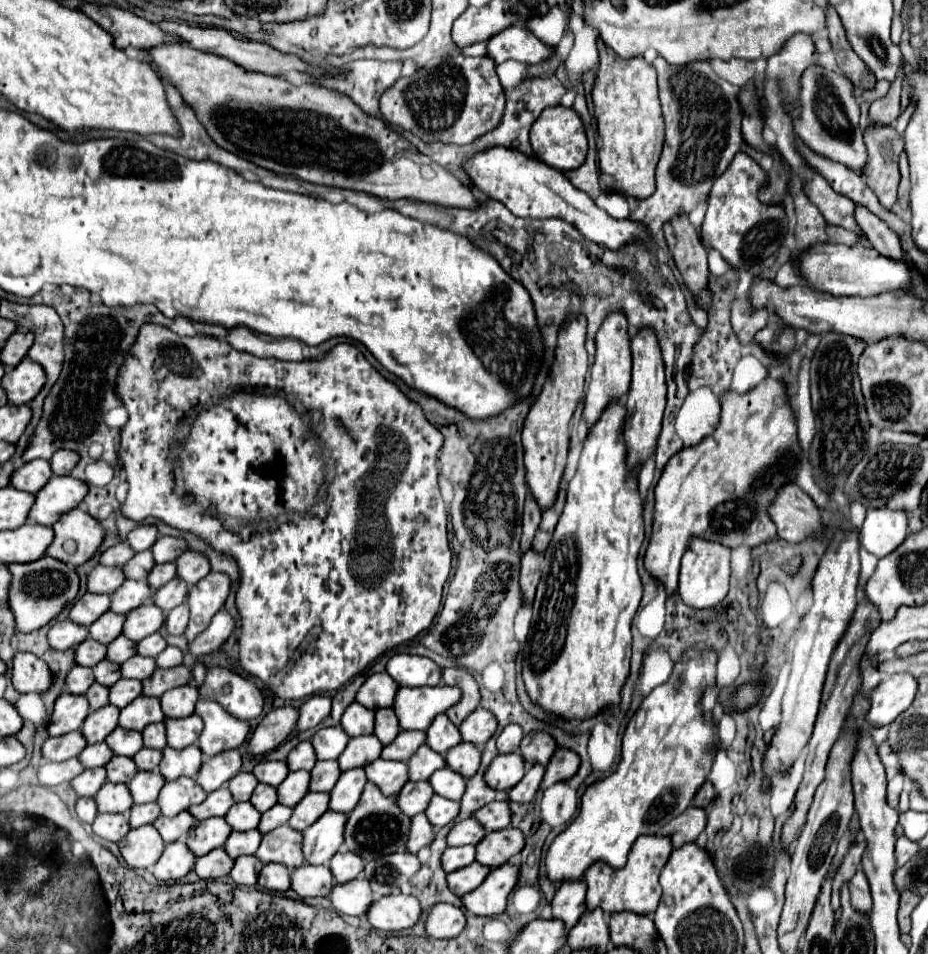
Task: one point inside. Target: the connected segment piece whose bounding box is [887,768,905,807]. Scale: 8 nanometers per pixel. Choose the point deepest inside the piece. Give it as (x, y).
(895, 785)

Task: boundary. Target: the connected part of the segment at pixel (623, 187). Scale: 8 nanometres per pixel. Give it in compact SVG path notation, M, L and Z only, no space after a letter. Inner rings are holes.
M597 39L599 69L593 83L593 105L599 125L601 149L599 167L615 177L615 191L623 195L647 197L655 191L655 163L663 147L663 115L657 97L655 67L645 57L623 59Z

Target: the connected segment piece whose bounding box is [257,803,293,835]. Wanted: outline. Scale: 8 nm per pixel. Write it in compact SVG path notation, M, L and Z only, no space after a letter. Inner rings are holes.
M279 803L279 805L275 805L275 807L271 807L269 811L263 813L261 823L259 823L257 829L265 835L265 833L269 833L269 831L273 831L273 829L277 829L277 827L281 827L281 825L285 825L285 823L289 821L291 813L293 813L291 807L285 807L285 805Z

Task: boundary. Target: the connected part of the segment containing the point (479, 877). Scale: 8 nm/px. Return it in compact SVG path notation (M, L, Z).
M475 861L475 863L471 863L471 865L455 871L455 873L449 873L447 881L449 881L451 891L455 891L455 895L461 897L465 893L475 891L485 881L489 871L491 871L491 867L483 867L481 863Z

